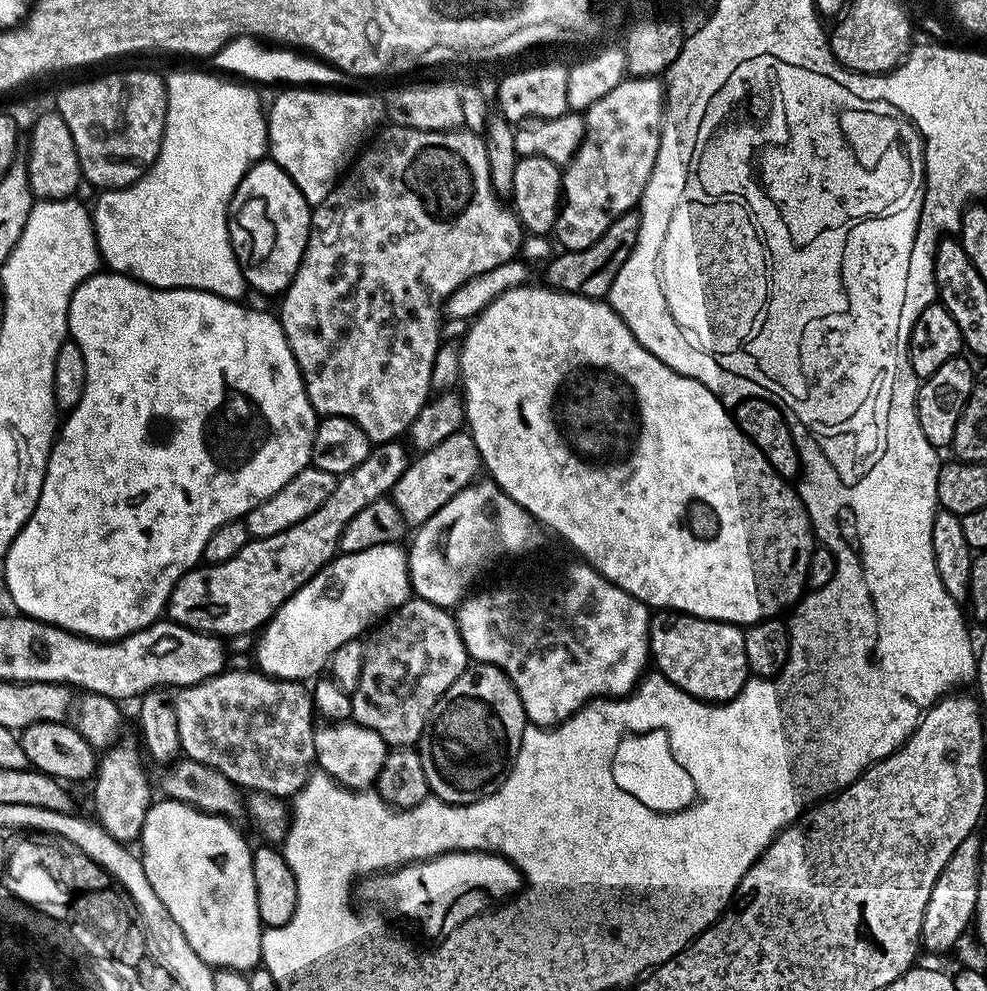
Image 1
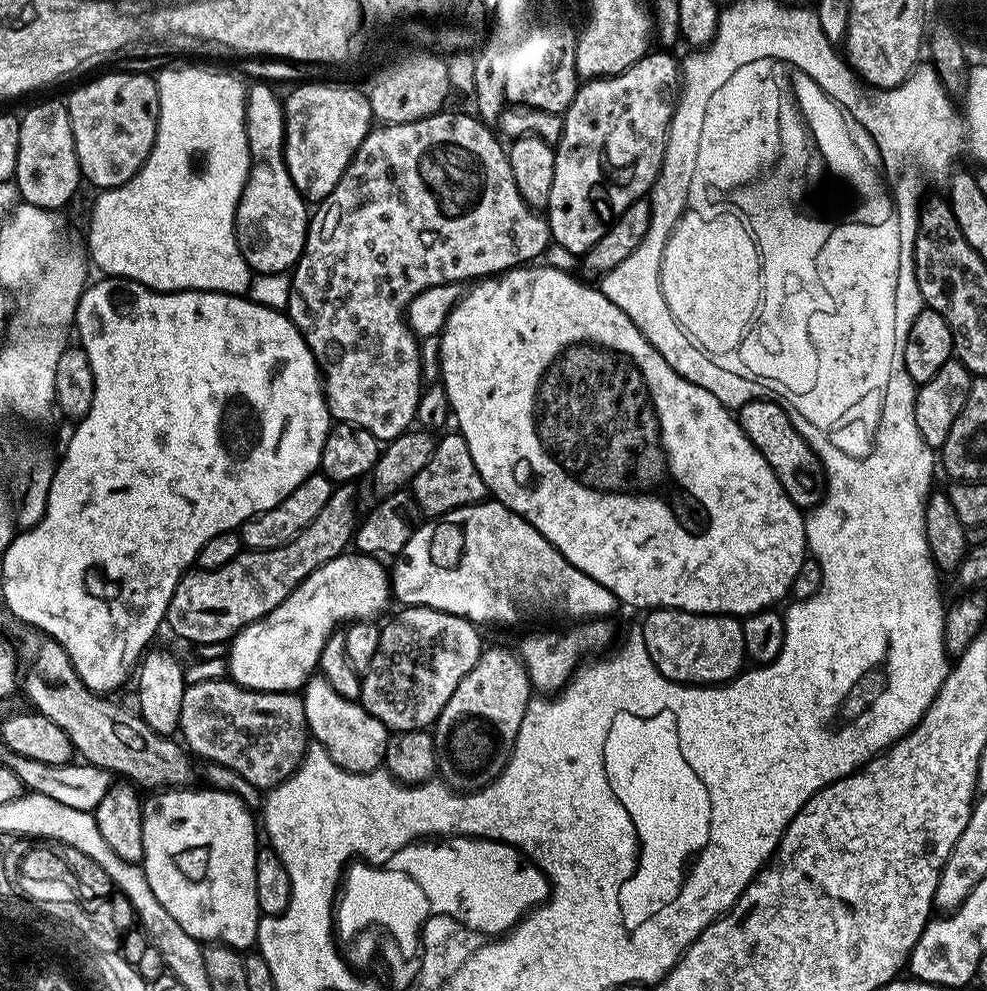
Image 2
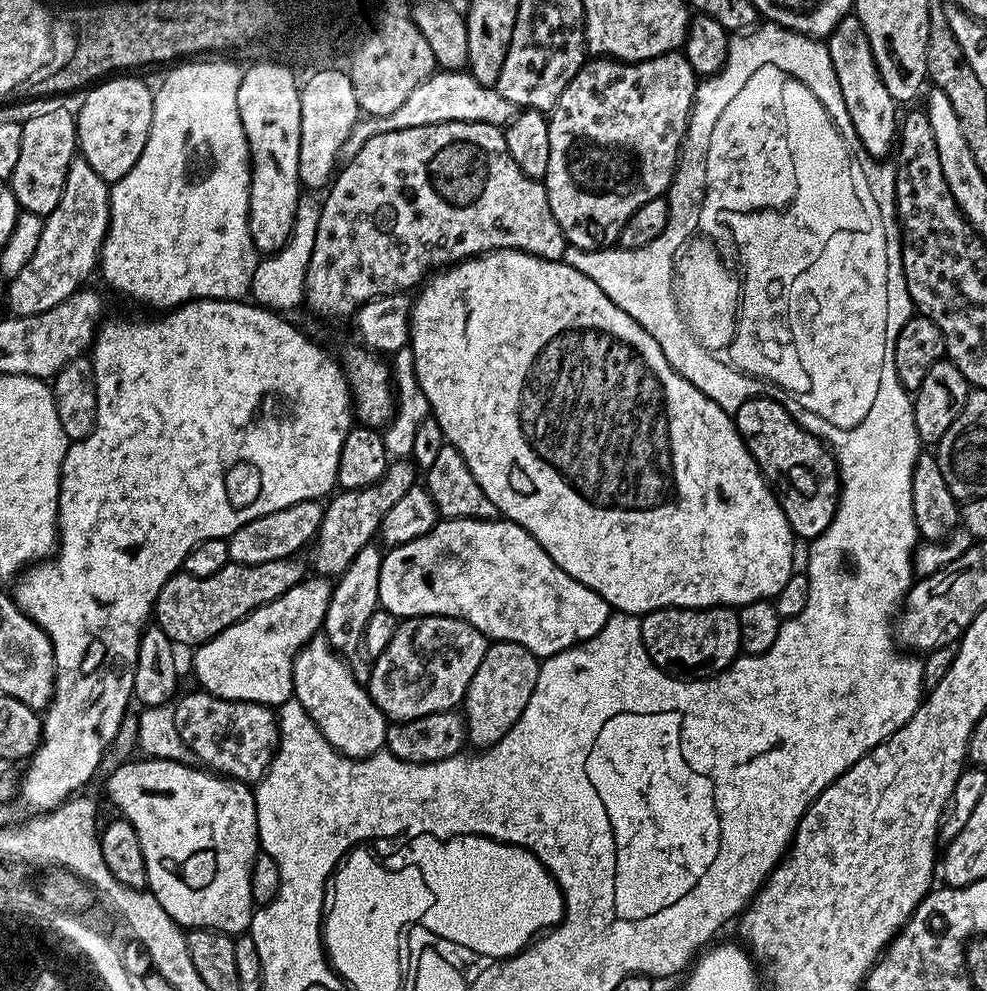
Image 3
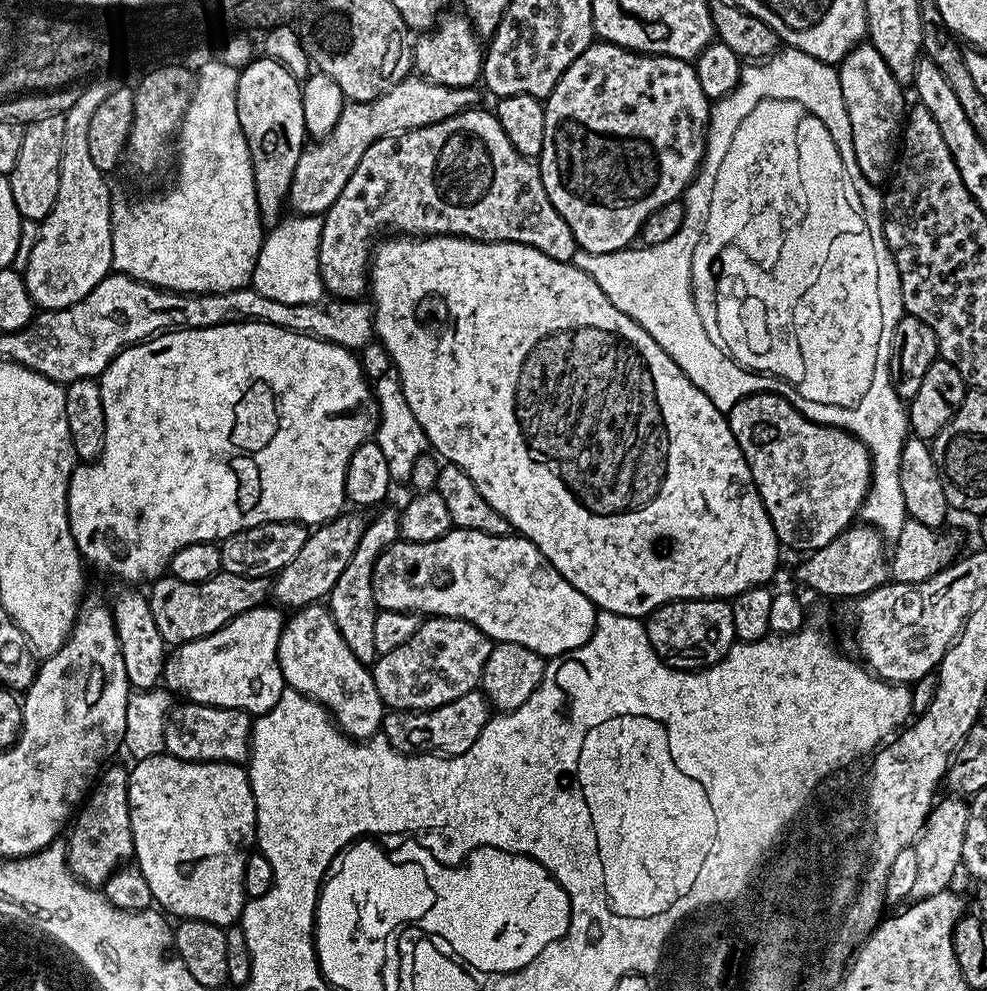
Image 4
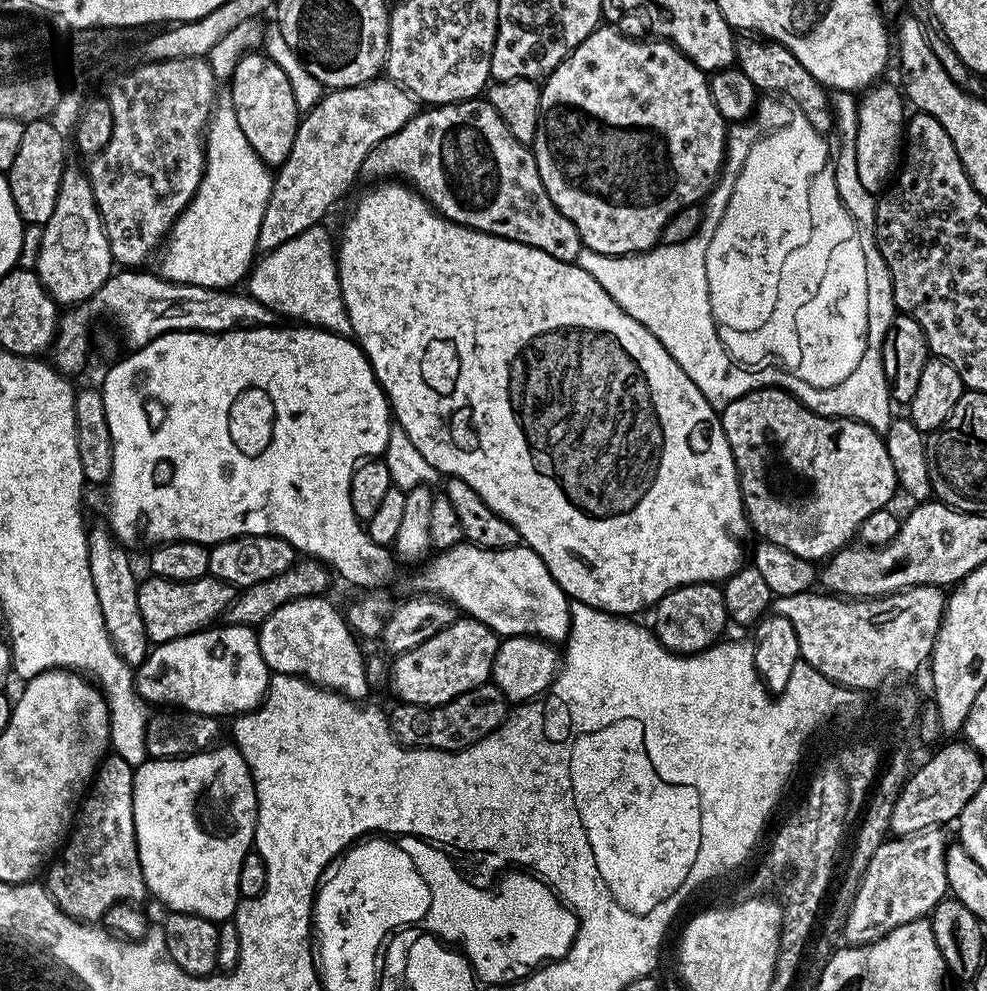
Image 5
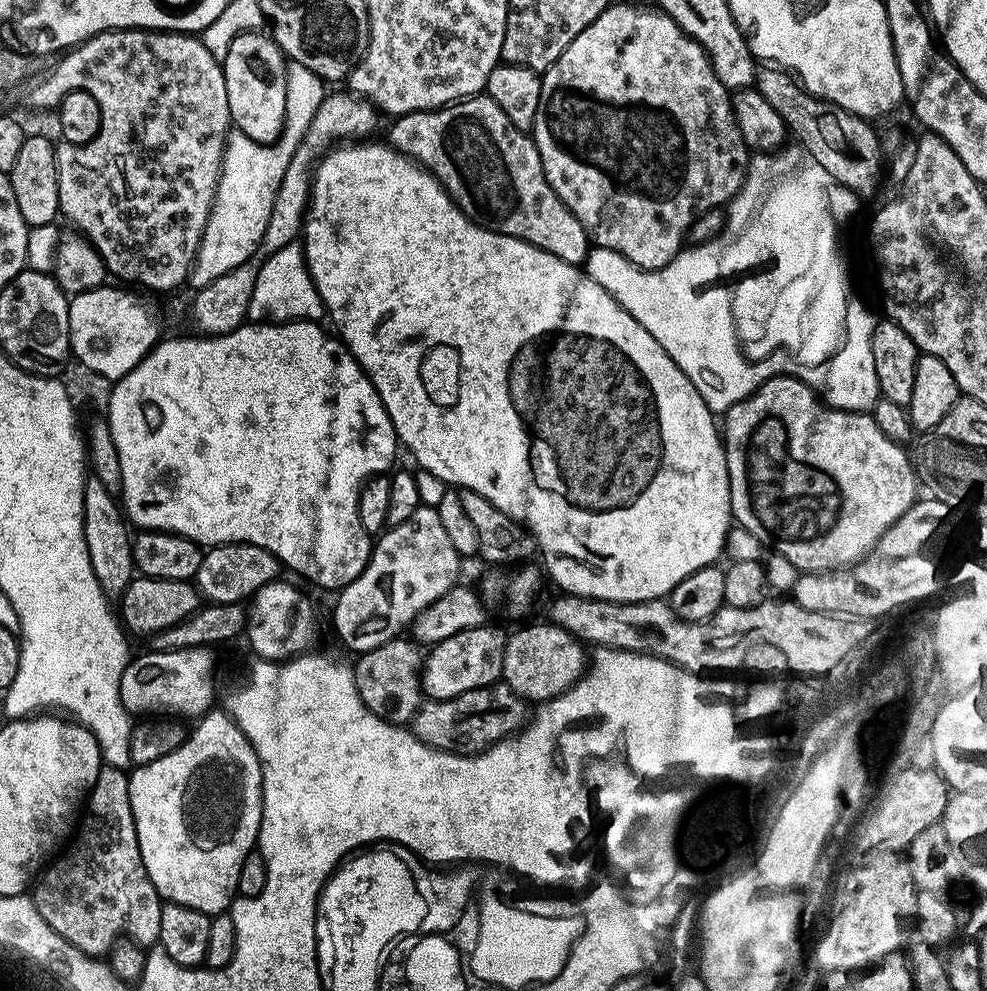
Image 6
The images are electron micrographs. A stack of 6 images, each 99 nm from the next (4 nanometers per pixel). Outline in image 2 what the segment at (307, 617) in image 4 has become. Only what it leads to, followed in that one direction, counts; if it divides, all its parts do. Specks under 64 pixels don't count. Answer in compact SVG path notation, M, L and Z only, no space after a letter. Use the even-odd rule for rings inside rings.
M319 674L312 675L308 683L304 685L302 699L311 739L319 747L324 748L326 754L330 754L332 761L338 766L342 766L342 770L347 772L375 772L383 765L384 755L386 754L386 742L390 733L388 728L382 726L382 722L378 722L378 718L371 716L359 702L342 698L334 690L334 686L328 684L328 679Z

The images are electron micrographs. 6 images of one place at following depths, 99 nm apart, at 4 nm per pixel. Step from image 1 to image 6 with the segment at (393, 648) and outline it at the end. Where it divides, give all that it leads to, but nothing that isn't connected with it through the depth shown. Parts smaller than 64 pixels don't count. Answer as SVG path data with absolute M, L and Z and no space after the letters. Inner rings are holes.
M485 626L474 630L462 630L462 634L454 634L450 638L446 638L446 642L431 645L424 656L424 666L420 669L420 686L423 695L429 700L449 700L466 694L466 690L478 690L482 686L497 683L504 675L502 658L507 641L508 636L502 629Z

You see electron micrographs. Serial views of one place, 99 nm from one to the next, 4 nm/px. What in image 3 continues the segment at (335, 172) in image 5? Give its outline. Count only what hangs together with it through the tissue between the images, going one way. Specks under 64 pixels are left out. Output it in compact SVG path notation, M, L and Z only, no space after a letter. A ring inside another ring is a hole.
M437 70L427 76L421 84L414 86L413 92L406 97L406 102L394 110L394 114L385 116L368 116L357 120L354 130L350 130L350 138L346 138L343 155L350 158L370 142L378 134L386 134L390 130L406 130L410 126L434 126L442 122L482 122L507 126L516 119L518 109L514 102L506 102L502 94L498 94L495 86L478 82L467 70Z

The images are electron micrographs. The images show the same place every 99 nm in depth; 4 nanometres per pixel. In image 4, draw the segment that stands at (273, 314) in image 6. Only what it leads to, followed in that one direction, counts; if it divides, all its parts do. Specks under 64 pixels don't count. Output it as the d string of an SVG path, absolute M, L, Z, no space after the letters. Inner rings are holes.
M288 214L260 241L260 253L252 271L250 287L274 302L318 304L326 293L318 266L318 242L322 242L323 215Z

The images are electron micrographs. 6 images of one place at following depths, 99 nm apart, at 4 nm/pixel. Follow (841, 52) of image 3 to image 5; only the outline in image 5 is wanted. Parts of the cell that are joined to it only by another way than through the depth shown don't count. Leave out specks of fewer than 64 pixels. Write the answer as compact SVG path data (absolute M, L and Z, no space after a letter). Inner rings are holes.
M879 83L869 89L858 102L858 126L855 136L855 162L862 186L872 195L887 191L900 166L901 148L906 140L907 111L903 93L890 84Z

